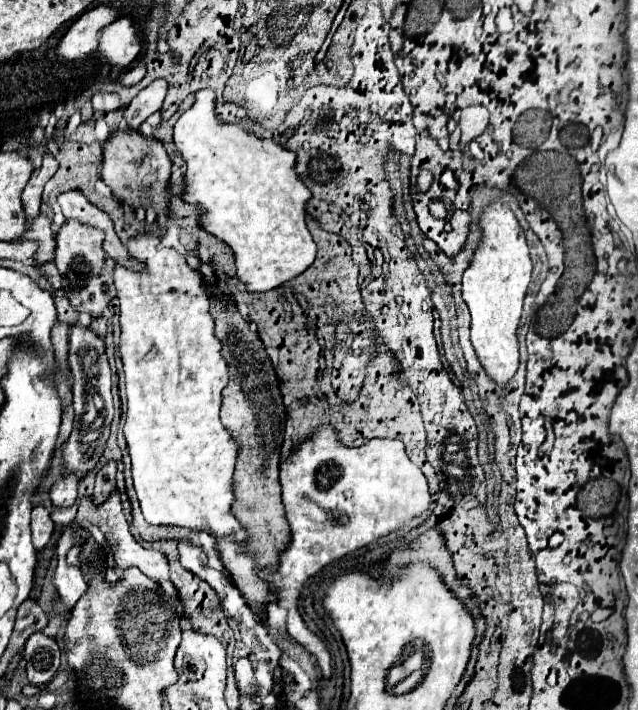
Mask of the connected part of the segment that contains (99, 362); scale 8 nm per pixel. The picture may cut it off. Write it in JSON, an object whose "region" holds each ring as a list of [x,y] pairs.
{"region":[[[74,327],[70,333],[70,371],[72,371],[72,395],[74,395],[74,429],[68,437],[66,449],[64,449],[64,473],[76,473],[78,477],[84,477],[90,469],[94,469],[96,461],[100,459],[104,445],[110,435],[110,423],[114,417],[112,407],[112,381],[110,381],[110,367],[104,353],[104,341],[86,327]]]}

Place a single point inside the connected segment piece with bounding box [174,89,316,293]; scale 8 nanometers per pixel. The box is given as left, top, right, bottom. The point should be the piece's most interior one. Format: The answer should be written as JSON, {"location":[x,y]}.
{"location":[253,200]}

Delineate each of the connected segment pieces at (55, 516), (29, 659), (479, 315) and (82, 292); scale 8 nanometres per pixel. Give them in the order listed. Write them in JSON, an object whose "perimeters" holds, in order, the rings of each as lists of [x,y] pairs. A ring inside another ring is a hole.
{"perimeters":[[[[75,503],[72,507],[68,508],[52,507],[51,519],[55,523],[55,525],[67,526],[74,521],[77,511],[77,503]]],[[[32,633],[24,645],[26,675],[32,685],[42,685],[52,681],[60,667],[60,649],[54,637],[44,633]]],[[[494,203],[486,207],[480,219],[480,227],[484,231],[484,237],[468,269],[464,271],[462,297],[472,315],[470,341],[478,355],[478,361],[496,385],[506,387],[520,363],[518,323],[522,315],[524,295],[530,285],[532,261],[528,255],[524,231],[506,205]]],[[[66,221],[62,225],[62,229],[56,233],[56,267],[60,273],[64,273],[62,277],[62,289],[72,305],[74,311],[86,311],[90,317],[102,317],[104,309],[108,307],[108,303],[112,301],[112,297],[116,297],[116,289],[114,289],[114,281],[112,281],[112,273],[116,263],[104,253],[102,249],[102,241],[104,241],[104,233],[82,225],[78,221]]]]}

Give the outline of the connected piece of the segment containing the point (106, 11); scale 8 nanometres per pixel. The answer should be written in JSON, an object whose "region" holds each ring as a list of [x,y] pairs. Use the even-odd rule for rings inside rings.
{"region":[[[100,5],[96,9],[82,13],[62,35],[54,53],[60,59],[68,59],[68,61],[74,61],[92,53],[98,45],[98,31],[104,25],[112,23],[114,19],[118,19],[118,11],[106,5]]]}

